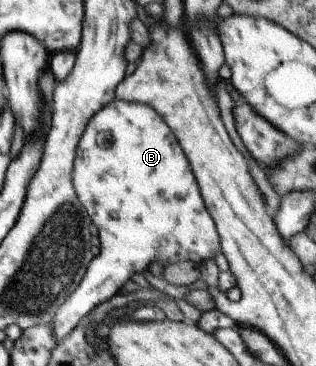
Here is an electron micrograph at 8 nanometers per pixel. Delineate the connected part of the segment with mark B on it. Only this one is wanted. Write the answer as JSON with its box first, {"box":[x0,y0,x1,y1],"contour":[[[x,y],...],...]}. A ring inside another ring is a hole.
{"box":[52,99,221,343],"contour":[[[115,99],[98,111],[78,142],[72,183],[82,207],[98,228],[100,252],[90,261],[80,285],[52,319],[52,333],[57,343],[68,337],[92,309],[118,294],[132,275],[144,272],[153,262],[161,262],[163,268],[180,261],[200,265],[208,259],[216,259],[221,251],[216,224],[204,209],[205,203],[188,158],[170,127],[150,105]]]}

